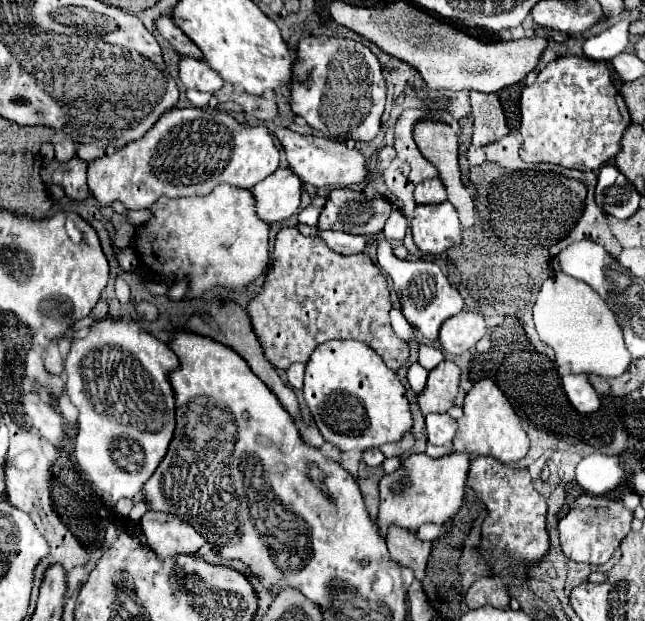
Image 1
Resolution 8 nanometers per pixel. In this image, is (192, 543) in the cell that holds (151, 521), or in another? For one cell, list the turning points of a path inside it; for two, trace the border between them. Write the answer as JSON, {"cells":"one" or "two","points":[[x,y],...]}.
{"cells":"one","points":[[172,528]]}

